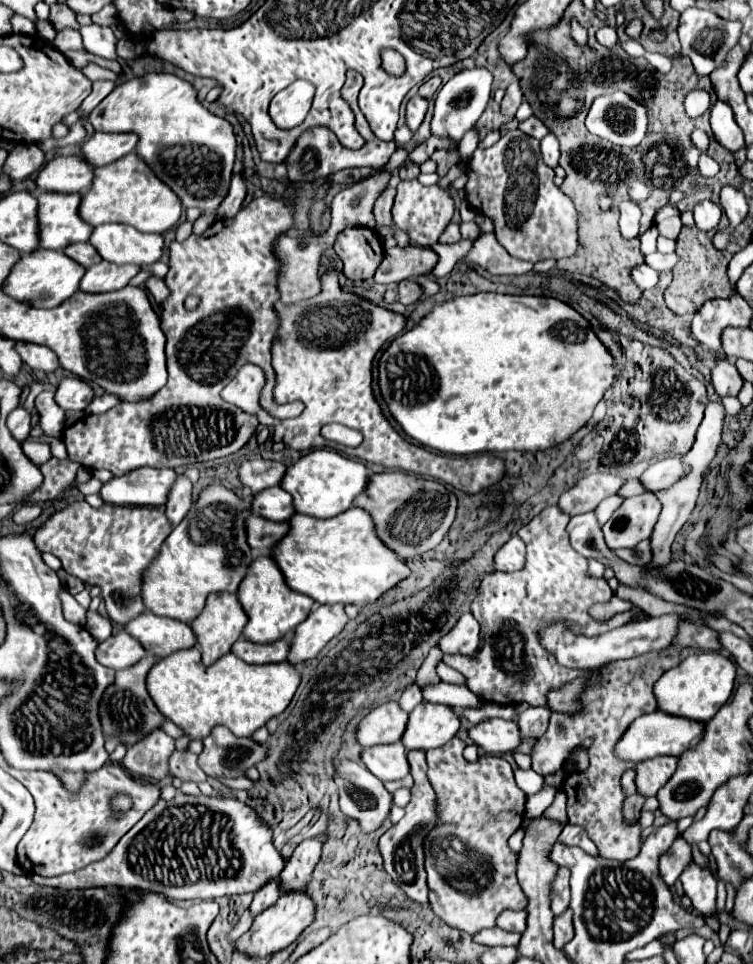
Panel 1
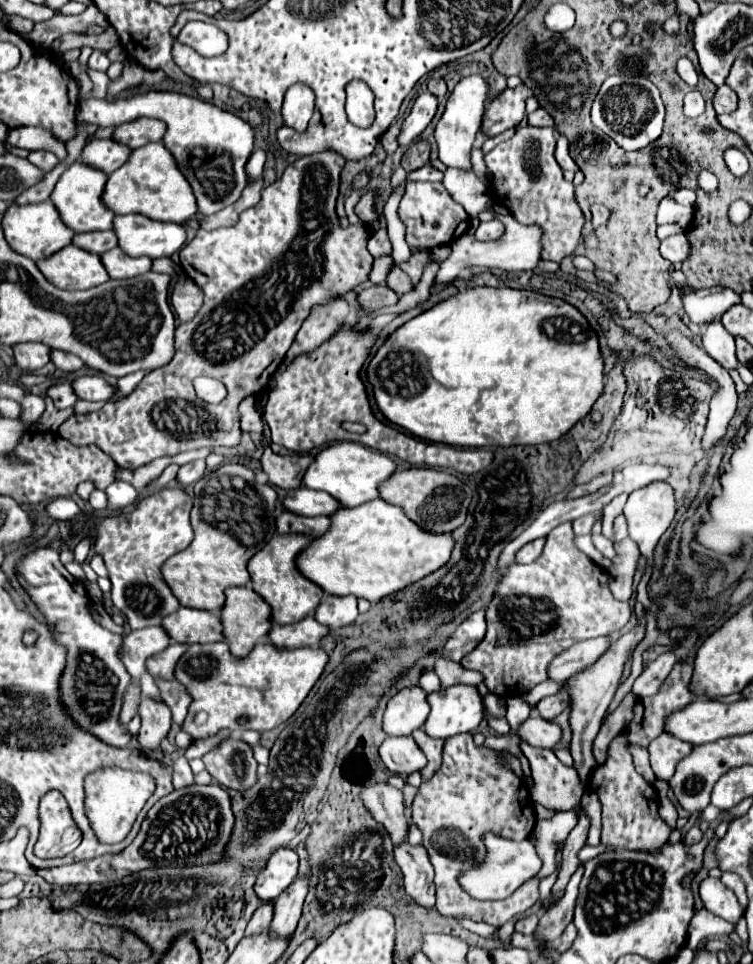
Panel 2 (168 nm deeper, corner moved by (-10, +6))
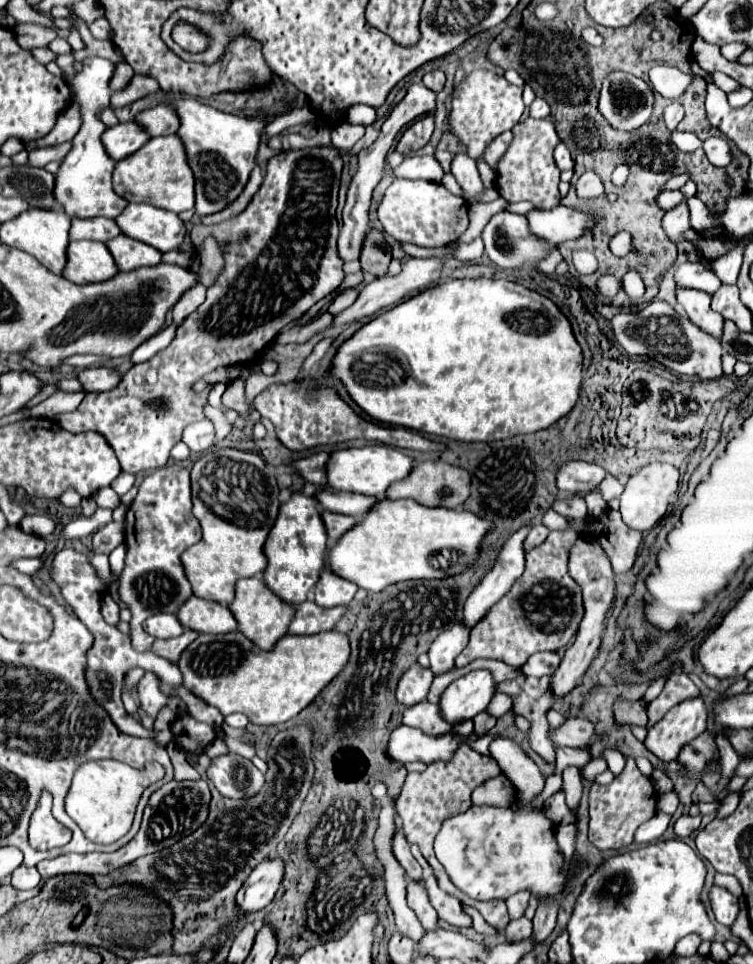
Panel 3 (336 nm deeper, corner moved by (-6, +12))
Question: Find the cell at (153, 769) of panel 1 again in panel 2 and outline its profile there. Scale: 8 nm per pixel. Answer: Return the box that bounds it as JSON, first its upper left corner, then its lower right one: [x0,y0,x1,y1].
[137,699,171,751]

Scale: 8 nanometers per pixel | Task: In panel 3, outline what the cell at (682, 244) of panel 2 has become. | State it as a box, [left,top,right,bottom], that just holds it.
[663,199,691,245]

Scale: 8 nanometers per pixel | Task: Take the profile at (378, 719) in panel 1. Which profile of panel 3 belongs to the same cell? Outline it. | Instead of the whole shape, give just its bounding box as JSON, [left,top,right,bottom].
[397,663,435,707]

